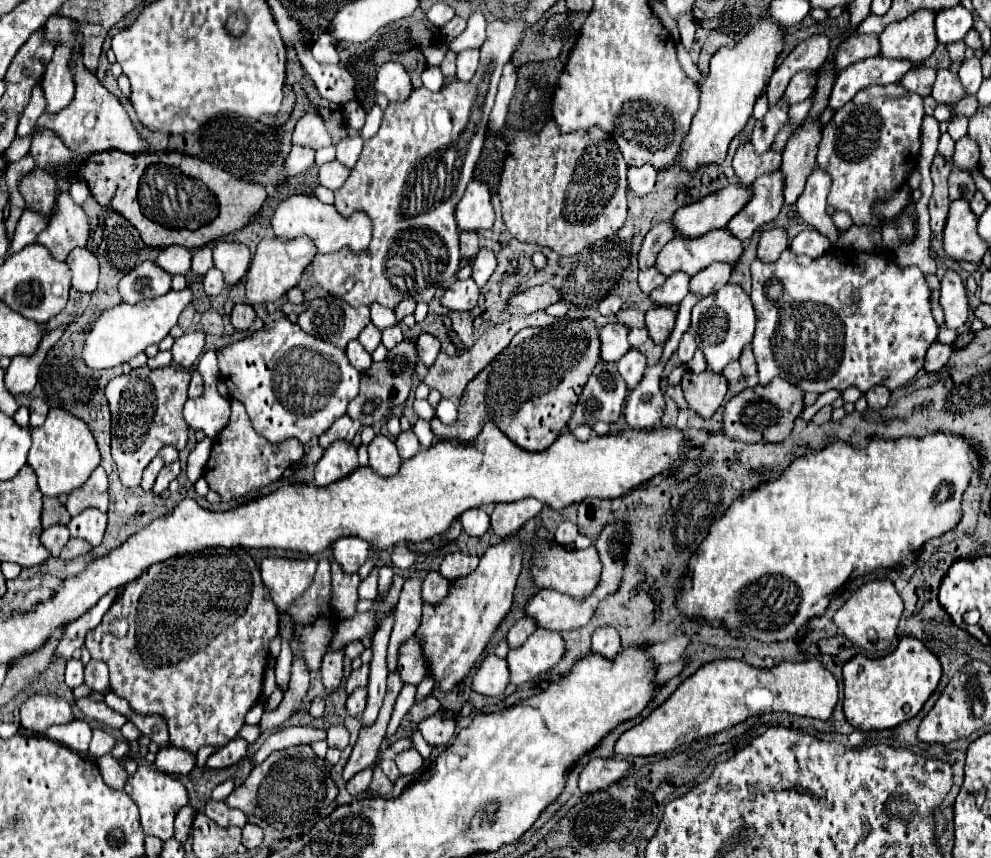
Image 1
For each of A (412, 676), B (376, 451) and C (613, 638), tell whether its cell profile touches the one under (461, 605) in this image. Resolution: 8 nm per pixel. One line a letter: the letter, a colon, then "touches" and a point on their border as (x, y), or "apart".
A: touches (420, 650)
B: apart
C: apart

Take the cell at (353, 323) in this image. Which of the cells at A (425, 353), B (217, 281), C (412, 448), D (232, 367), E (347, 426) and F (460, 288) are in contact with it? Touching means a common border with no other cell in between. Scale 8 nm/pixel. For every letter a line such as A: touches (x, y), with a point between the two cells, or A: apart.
A: apart
B: apart
C: apart
D: touches (319, 338)
E: apart
F: apart

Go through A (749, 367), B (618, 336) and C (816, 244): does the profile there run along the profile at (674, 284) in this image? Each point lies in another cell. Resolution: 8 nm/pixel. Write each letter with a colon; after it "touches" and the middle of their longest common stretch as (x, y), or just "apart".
A: apart
B: apart
C: apart

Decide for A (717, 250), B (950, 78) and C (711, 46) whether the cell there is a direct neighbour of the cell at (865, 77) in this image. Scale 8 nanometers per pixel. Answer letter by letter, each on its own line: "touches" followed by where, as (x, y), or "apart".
A: apart
B: apart
C: apart

